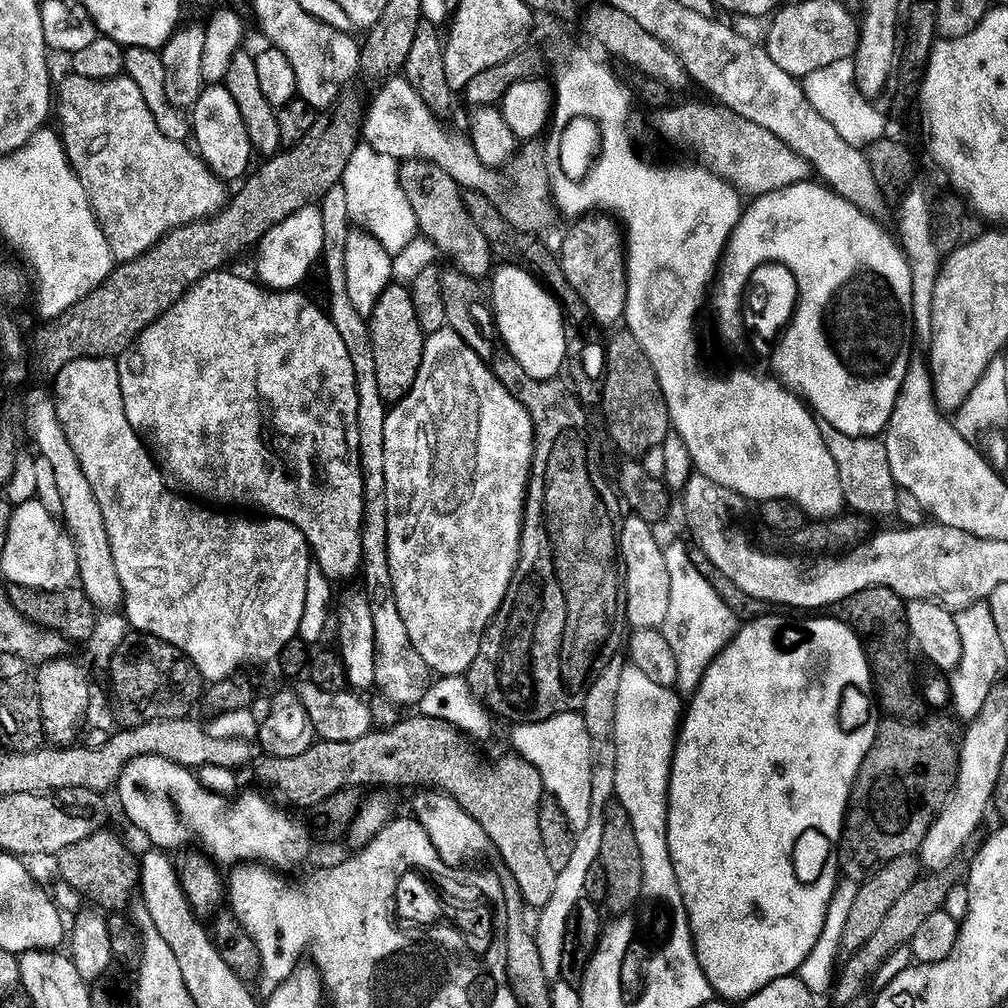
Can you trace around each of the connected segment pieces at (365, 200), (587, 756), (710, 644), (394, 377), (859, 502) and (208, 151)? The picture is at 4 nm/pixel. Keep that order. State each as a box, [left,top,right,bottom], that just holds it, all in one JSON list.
[[342,146,417,254],[511,710,594,833],[662,545,738,694],[367,282,426,406],[826,431,898,518],[191,86,254,182]]

